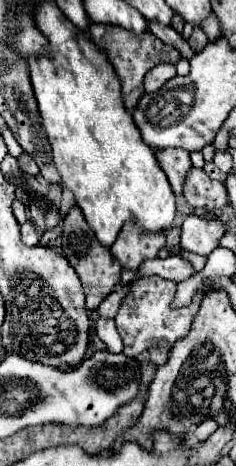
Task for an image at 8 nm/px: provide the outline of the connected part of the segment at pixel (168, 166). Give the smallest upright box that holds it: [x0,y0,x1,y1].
[155,148,191,194]

